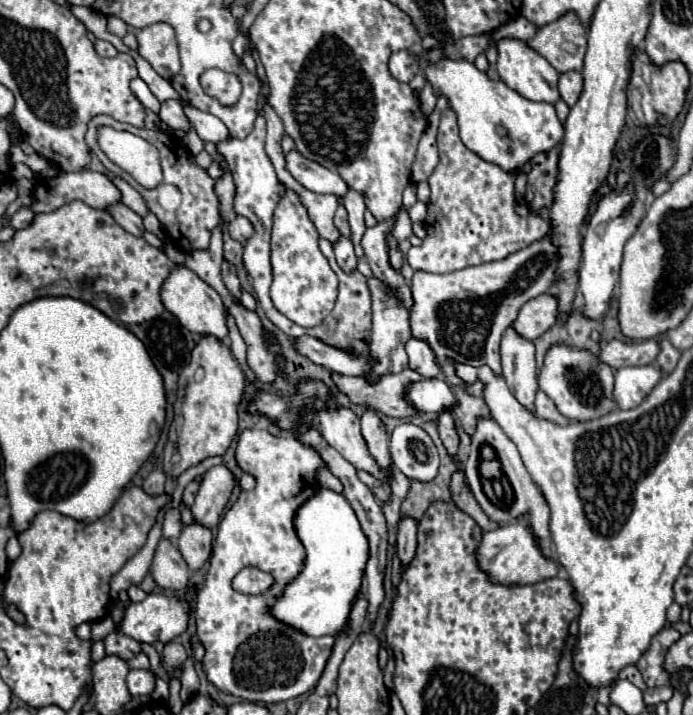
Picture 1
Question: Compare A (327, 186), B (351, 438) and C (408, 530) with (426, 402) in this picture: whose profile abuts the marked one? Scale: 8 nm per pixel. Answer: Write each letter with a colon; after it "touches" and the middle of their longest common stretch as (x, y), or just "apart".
A: apart
B: apart
C: apart

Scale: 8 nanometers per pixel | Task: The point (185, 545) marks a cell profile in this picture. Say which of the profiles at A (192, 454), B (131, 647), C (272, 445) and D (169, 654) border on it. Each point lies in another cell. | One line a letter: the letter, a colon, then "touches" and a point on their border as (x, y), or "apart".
A: apart
B: apart
C: touches (211, 549)
D: apart

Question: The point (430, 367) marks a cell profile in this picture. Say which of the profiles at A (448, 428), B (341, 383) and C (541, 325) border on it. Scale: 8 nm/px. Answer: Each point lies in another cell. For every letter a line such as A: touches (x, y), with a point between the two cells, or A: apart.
A: apart
B: touches (415, 371)
C: apart

